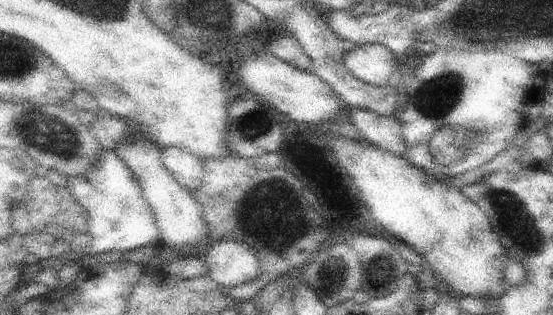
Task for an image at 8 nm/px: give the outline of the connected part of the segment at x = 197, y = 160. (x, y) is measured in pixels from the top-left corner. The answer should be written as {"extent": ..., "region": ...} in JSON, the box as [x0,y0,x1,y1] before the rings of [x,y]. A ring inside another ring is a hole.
{"extent":[163,146,204,194],"region":[[[179,146],[163,148],[163,163],[169,173],[192,194],[204,178],[202,159],[192,151]]]}

